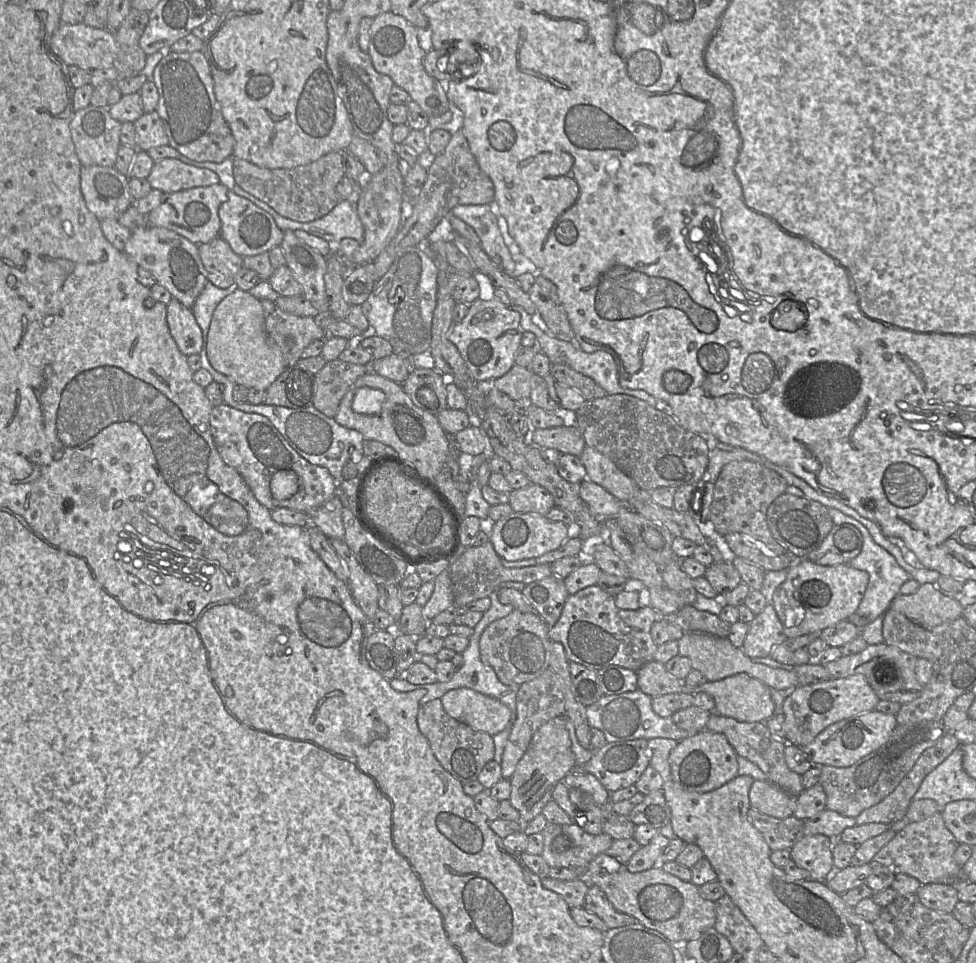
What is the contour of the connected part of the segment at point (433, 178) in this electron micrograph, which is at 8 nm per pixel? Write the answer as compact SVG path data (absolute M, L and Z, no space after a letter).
M461 130L454 132L445 150L435 156L427 169L426 180L414 200L413 212L403 221L395 237L372 262L381 277L394 261L396 255L410 246L428 241L430 233L457 205L493 204L495 189L492 180L481 170Z

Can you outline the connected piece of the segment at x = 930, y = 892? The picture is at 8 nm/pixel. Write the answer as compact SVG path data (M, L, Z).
M950 883L922 884L915 894L923 905L942 913L951 913L959 901L958 886Z

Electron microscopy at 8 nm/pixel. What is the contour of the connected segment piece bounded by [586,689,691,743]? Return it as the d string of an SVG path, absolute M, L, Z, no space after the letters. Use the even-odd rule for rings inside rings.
M638 689L622 694L603 695L597 702L586 707L586 717L590 727L601 731L608 743L651 738L680 741L691 736L691 733L679 728L671 718L657 715L652 709L652 697Z

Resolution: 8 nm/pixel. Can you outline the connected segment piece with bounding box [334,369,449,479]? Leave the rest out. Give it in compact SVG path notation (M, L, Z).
M372 369L348 389L334 419L342 426L360 432L365 440L373 439L391 446L398 456L412 463L423 476L435 479L447 460L449 435L444 432L437 417L415 406L401 384L378 375Z

